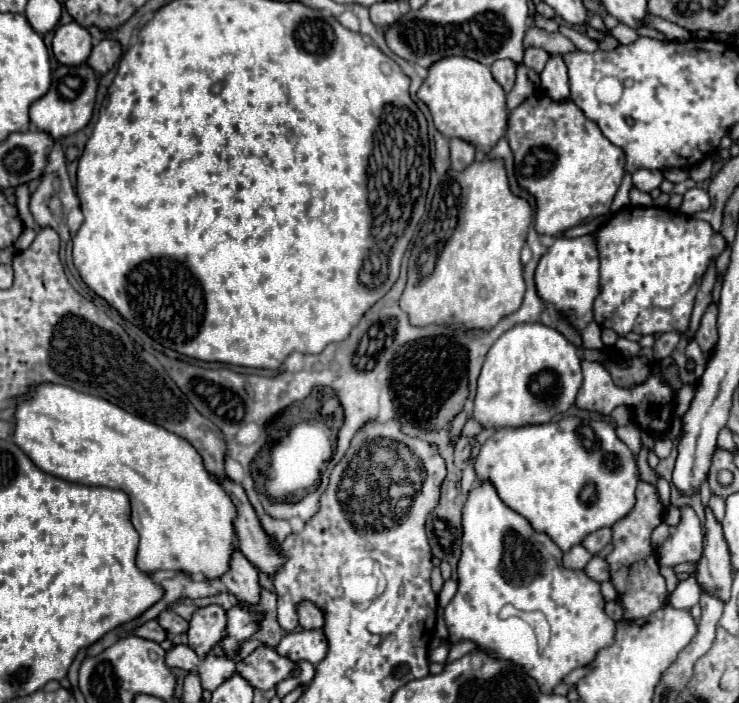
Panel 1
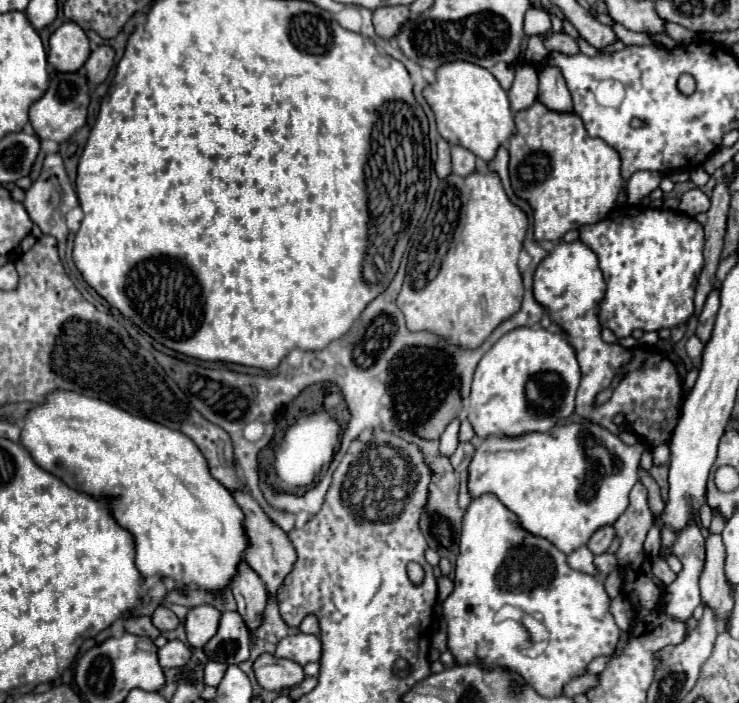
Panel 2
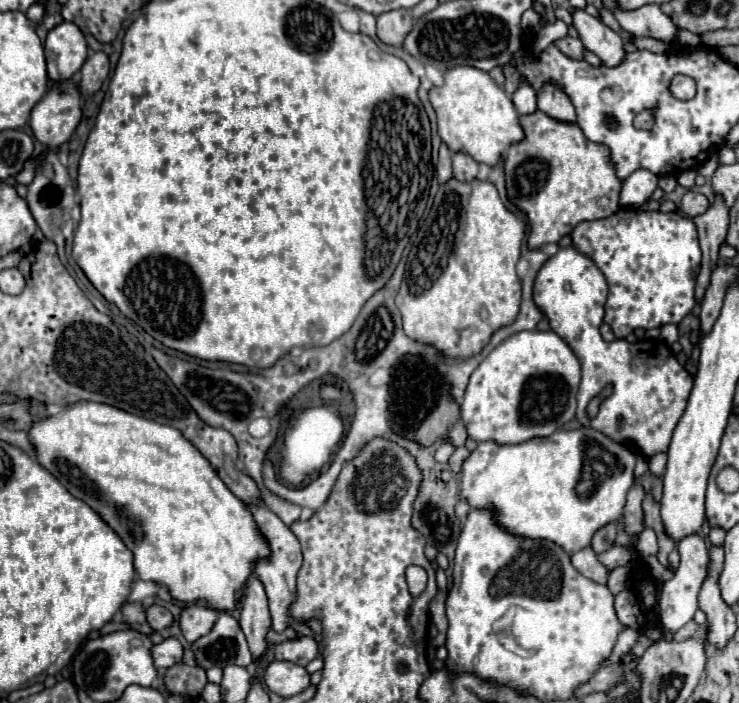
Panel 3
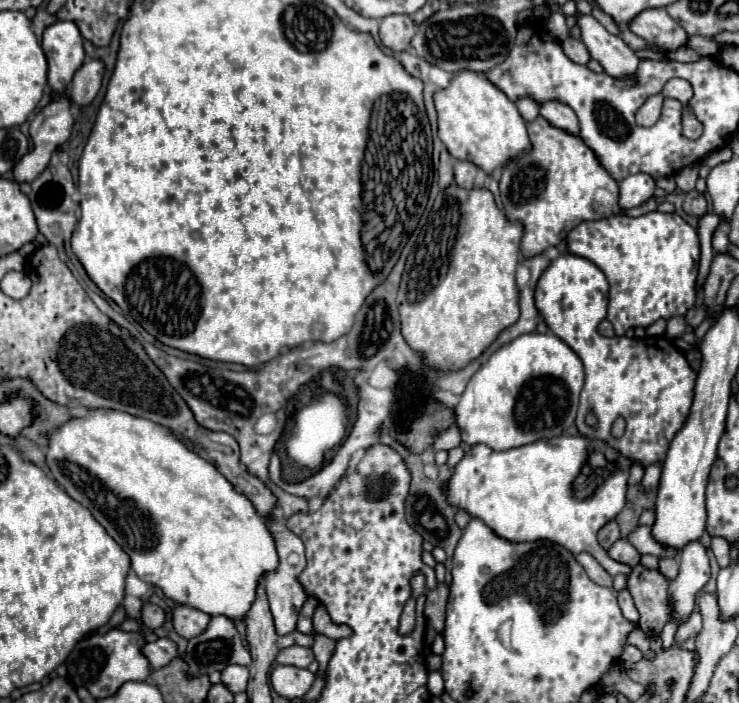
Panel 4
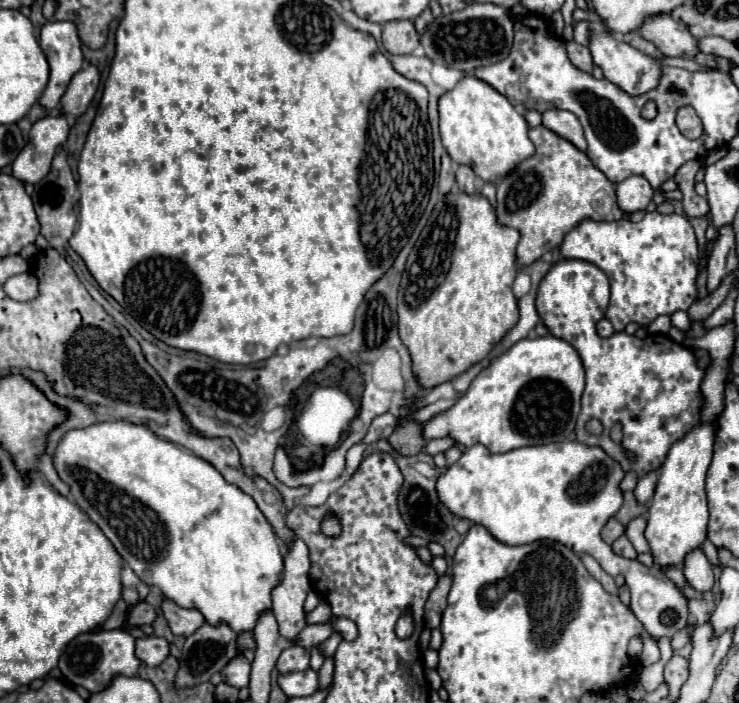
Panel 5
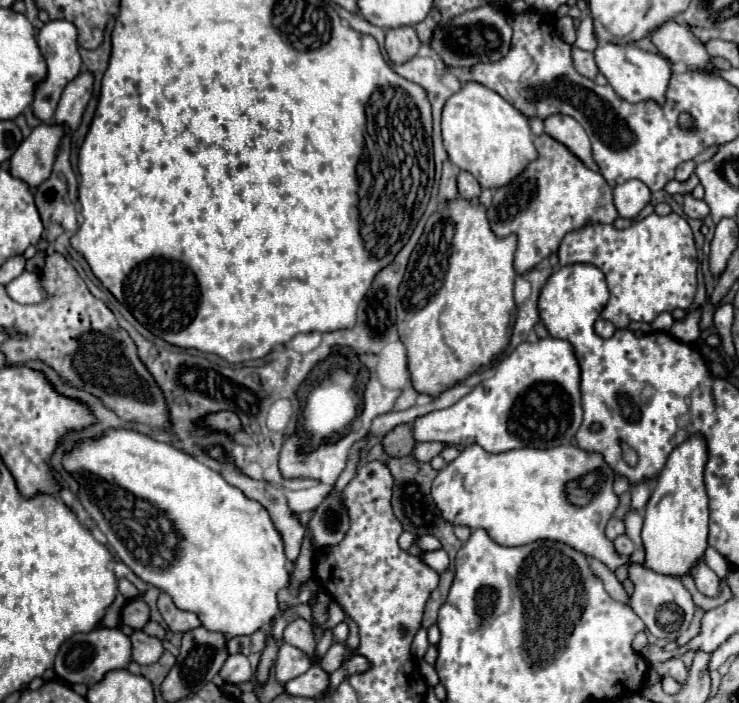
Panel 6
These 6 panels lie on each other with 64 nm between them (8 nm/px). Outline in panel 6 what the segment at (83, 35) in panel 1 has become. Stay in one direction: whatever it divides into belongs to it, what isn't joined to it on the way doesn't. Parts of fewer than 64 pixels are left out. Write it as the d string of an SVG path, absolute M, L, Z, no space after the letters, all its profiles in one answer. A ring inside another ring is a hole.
M54 20L54 22L46 22L38 36L38 48L42 52L42 56L46 58L46 66L48 66L48 74L44 80L40 80L36 84L36 90L34 90L34 100L32 100L32 112L38 120L42 120L44 124L50 124L52 122L52 116L54 116L54 110L60 102L60 94L62 90L66 88L68 82L72 82L78 74L80 74L80 66L82 66L82 60L80 60L80 54L78 54L78 44L76 44L76 26L68 20Z

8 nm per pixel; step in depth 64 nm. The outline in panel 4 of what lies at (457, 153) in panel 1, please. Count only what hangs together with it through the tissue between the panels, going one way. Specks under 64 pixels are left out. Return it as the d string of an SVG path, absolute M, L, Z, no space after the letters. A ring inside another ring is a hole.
M456 162L454 164L454 180L460 188L470 190L474 186L476 172L478 172L478 168L472 162Z

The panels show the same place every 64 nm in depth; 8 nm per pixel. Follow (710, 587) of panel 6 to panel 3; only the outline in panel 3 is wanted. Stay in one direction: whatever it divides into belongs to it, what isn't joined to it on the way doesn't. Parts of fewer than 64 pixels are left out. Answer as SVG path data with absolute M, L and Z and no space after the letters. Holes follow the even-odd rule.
M692 534L680 540L678 550L680 550L680 566L674 572L674 576L664 582L662 598L660 598L660 610L662 610L660 622L664 624L664 640L668 642L684 624L688 624L694 618L694 612L698 610L698 592L708 576L708 562L710 562L706 542L700 534Z

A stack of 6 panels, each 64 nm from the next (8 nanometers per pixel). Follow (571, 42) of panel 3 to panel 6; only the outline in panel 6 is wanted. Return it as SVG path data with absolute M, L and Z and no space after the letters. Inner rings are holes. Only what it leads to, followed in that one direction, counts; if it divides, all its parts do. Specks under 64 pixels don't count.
M574 46L574 48L572 48L572 58L574 58L576 70L578 70L582 76L586 76L586 78L590 78L590 80L596 78L598 66L596 66L596 60L594 60L594 54L592 54L592 52L584 52L584 50L578 50L578 48Z

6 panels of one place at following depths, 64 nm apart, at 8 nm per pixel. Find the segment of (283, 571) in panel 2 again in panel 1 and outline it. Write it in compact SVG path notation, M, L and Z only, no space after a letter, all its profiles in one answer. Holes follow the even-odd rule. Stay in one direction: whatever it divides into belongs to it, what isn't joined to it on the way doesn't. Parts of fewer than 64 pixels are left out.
M218 480L218 482L238 508L238 516L234 520L238 550L254 564L258 572L264 572L266 576L274 578L274 574L280 572L282 566L286 564L286 556L282 554L280 544L276 544L274 538L264 532L262 522L254 506L250 504L244 488L232 480Z

